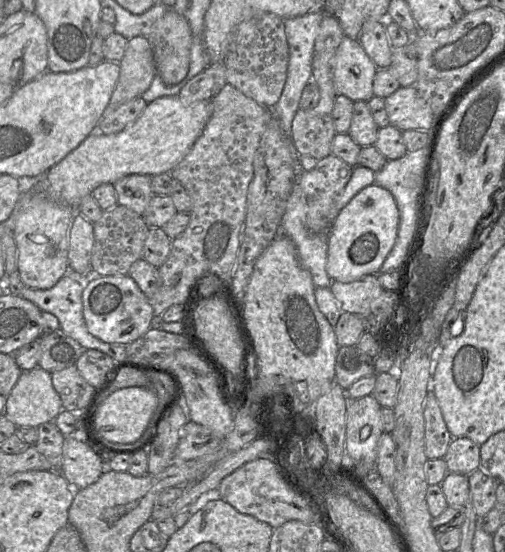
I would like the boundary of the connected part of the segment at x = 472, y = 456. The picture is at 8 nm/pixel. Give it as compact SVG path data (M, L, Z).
M467 437L452 438L444 460L448 472L468 476L481 466L480 446Z

